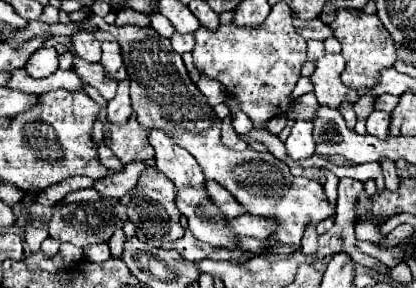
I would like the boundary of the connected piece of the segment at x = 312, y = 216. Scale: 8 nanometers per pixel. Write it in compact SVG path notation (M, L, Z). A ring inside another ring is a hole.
M92 16L80 28L91 32L103 43L115 41L121 46L123 64L127 68L127 76L131 80L131 102L133 112L141 126L145 128L161 128L175 136L177 144L181 144L193 158L199 162L205 178L219 182L233 198L245 208L247 214L265 216L277 222L275 232L271 234L273 244L301 244L303 232L307 226L315 226L317 222L331 218L333 208L327 202L325 190L317 180L305 176L293 176L289 166L277 160L273 154L265 152L265 158L257 150L229 150L219 140L219 120L213 108L207 104L205 96L191 82L185 64L177 52L173 52L171 42L159 36L151 26L121 26L107 24L100 16Z

